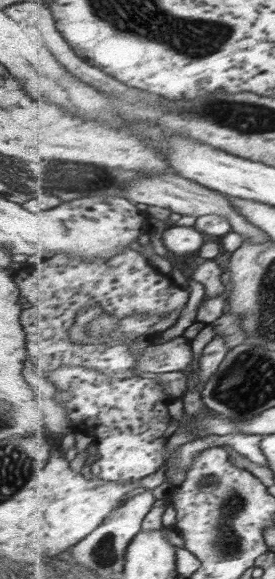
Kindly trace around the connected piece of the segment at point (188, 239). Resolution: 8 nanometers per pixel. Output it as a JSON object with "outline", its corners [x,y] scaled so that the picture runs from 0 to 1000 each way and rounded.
{"outline":[[[629,390],[604,394],[589,408],[596,408],[596,421],[618,428],[618,434],[647,435],[655,439],[647,444],[665,444],[669,449],[684,440],[720,439],[735,421],[753,415],[749,404],[709,392]]]}

